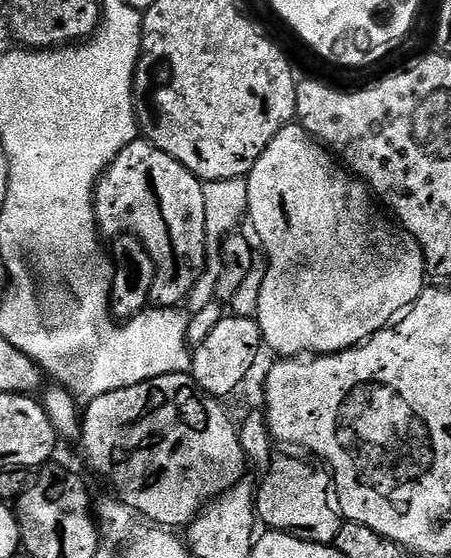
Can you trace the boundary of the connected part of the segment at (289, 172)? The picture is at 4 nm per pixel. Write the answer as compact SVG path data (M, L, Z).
M297 122L282 127L280 133L276 133L276 137L272 137L268 149L264 149L260 161L256 161L256 165L250 170L246 184L248 185L248 223L254 226L254 231L258 234L259 239L257 242L260 247L260 242L262 242L262 247L266 250L266 256L264 256L266 276L264 285L260 288L260 305L256 318L262 330L263 344L269 350L271 347L278 357L336 355L340 351L347 351L350 347L358 347L361 343L371 339L377 331L391 326L403 312L416 302L422 290L427 286L426 255L420 244L393 218L383 214L379 204L372 198L370 188L357 175L347 170L327 148L310 136Z

